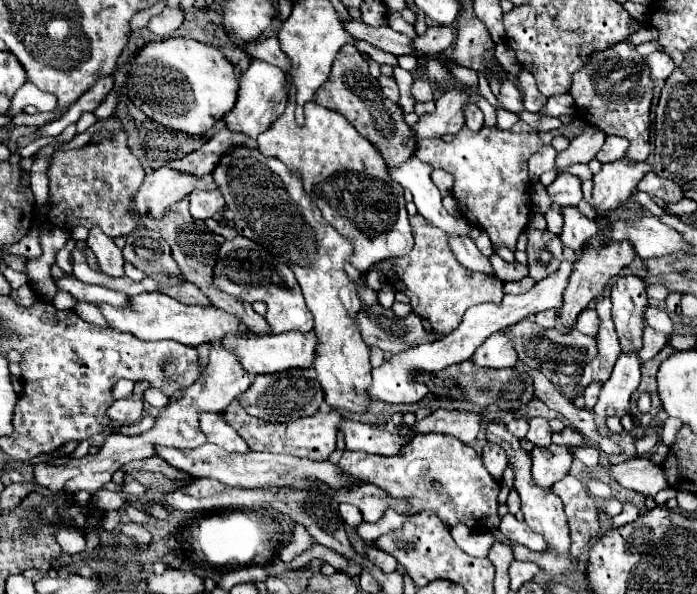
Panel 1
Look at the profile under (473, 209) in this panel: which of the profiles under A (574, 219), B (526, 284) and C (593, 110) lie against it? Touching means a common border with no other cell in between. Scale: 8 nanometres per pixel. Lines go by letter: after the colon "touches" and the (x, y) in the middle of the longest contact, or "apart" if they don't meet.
A: apart
B: apart
C: apart

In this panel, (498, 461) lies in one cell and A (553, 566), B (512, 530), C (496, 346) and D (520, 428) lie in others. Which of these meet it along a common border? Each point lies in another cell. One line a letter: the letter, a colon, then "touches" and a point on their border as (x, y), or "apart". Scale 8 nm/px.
A: touches (501, 448)
B: apart
C: apart
D: apart

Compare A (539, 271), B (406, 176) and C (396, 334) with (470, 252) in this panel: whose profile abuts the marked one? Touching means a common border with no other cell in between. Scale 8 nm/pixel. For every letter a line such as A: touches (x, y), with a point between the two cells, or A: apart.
A: apart
B: touches (458, 236)
C: apart

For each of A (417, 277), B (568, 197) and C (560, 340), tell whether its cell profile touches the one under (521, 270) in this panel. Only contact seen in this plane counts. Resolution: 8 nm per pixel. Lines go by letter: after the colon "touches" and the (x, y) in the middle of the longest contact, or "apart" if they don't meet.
A: touches (499, 278)
B: apart
C: apart

